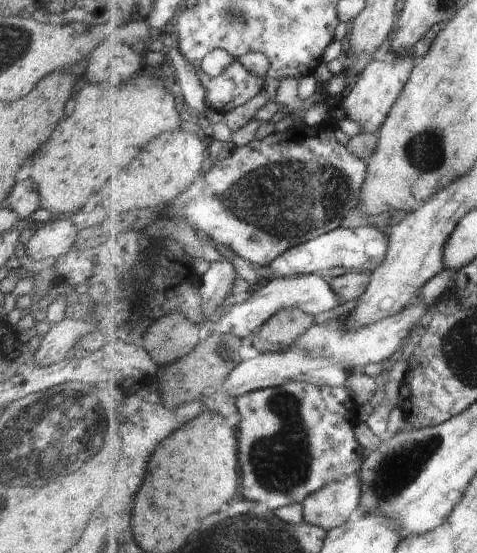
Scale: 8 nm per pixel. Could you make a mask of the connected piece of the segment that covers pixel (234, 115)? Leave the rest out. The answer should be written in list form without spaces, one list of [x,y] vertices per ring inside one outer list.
[[[269,79],[268,85],[265,90],[257,94],[255,99],[251,99],[249,103],[244,106],[236,107],[225,115],[225,123],[228,124],[233,131],[243,129],[251,119],[255,119],[257,113],[265,107],[269,102],[272,102],[275,94],[277,93],[280,81],[273,81]]]

